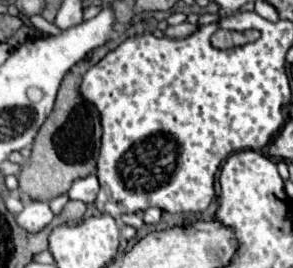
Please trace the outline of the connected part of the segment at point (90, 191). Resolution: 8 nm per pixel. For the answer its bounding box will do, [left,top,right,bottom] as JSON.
[69,173,99,203]

